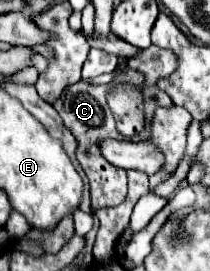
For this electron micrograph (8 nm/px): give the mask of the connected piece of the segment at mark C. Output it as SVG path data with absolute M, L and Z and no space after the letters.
M79 81L75 85L69 85L65 93L53 103L53 107L63 117L65 127L75 135L79 147L77 147L77 159L89 179L89 191L91 191L91 205L93 207L107 207L117 205L125 197L127 191L127 171L115 169L99 151L99 141L103 139L124 139L115 129L113 113L109 113L109 107L105 103L105 93L108 93L116 85L91 85L85 81Z

